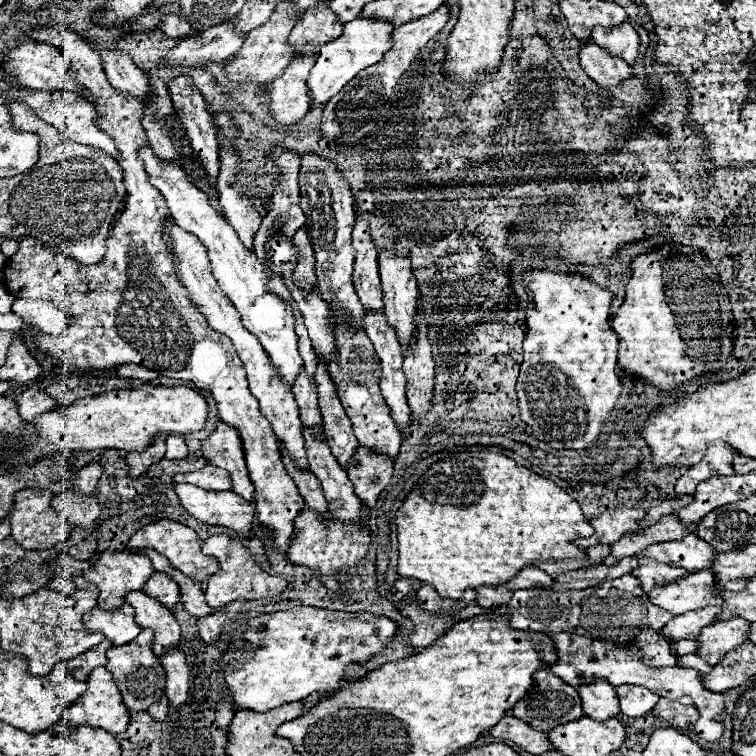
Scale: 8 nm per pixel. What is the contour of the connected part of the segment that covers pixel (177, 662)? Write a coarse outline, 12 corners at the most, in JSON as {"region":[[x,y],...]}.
{"region":[[182,651],[166,653],[166,697],[172,709],[186,703],[190,671]]}

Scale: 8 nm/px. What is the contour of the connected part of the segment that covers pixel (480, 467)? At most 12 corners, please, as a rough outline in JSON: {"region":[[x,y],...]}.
{"region":[[500,453],[438,461],[396,515],[440,597],[588,559],[594,529]]}

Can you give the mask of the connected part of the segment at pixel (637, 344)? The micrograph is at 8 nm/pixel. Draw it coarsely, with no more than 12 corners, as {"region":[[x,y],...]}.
{"region":[[696,247],[632,263],[618,365],[660,391],[720,371],[734,317]]}

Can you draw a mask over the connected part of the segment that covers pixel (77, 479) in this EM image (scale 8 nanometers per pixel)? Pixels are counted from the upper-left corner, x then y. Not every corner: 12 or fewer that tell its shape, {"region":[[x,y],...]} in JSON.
{"region":[[90,463],[74,473],[72,487],[92,495],[102,467]]}

